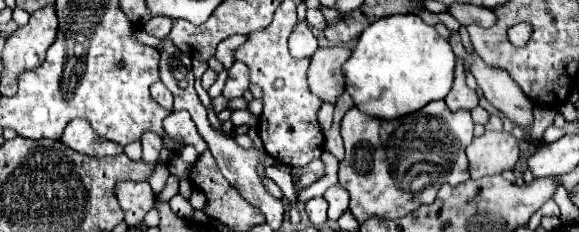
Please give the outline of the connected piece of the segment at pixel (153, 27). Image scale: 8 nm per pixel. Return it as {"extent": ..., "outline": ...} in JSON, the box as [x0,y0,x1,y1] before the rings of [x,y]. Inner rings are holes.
{"extent":[143,16,172,39],"outline":[[[156,16],[151,18],[143,27],[148,34],[162,39],[169,34],[172,28],[172,19],[166,16]]]}

